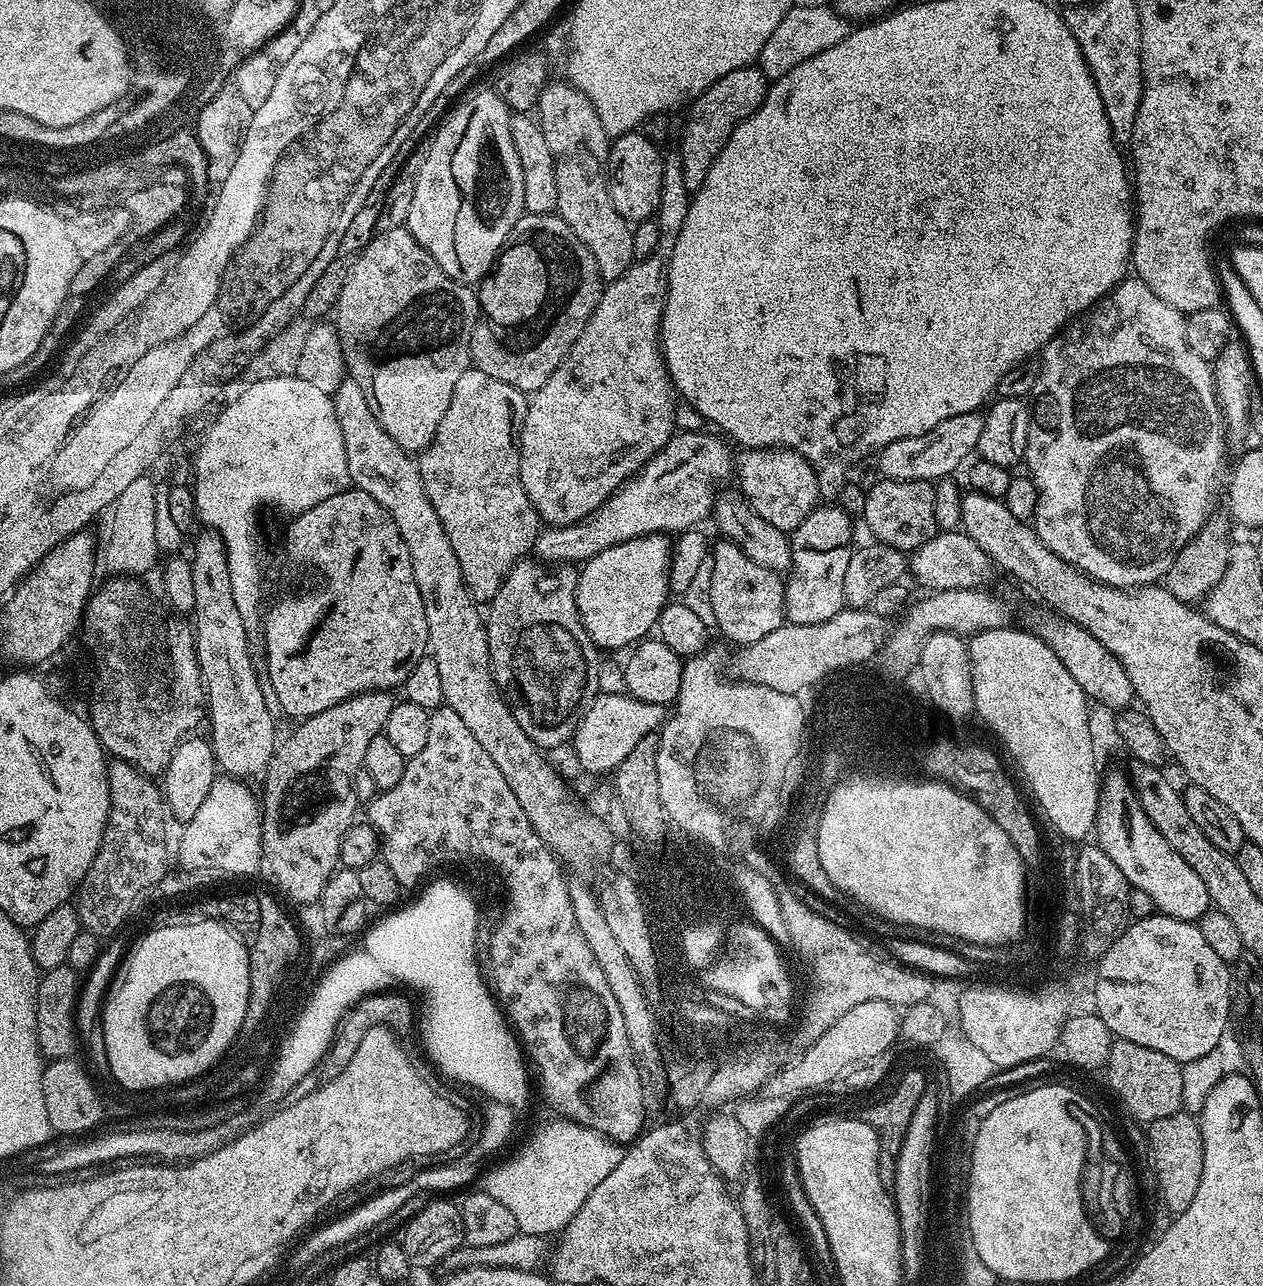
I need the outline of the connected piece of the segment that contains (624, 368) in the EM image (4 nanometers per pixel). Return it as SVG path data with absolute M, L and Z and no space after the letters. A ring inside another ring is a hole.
M665 151L663 153L664 165L662 166L662 186L660 187L660 208L656 211L655 220L658 222L660 241L650 255L637 259L618 279L603 285L600 300L591 318L586 322L582 334L574 342L574 346L566 354L566 358L546 378L546 382L537 392L531 393L528 400L528 409L522 423L518 428L518 447L520 450L520 477L522 486L539 514L541 521L548 526L575 525L577 521L586 518L592 511L598 510L622 485L643 468L652 456L663 450L669 439L674 435L677 427L675 410L678 403L677 393L672 387L672 379L668 376L668 368L664 364L664 353L660 351L660 316L664 313L664 296L668 293L668 259L676 245L676 233L682 230L682 222L686 222L686 214L690 203L690 193L686 186L686 178L682 178L682 162L679 151Z

